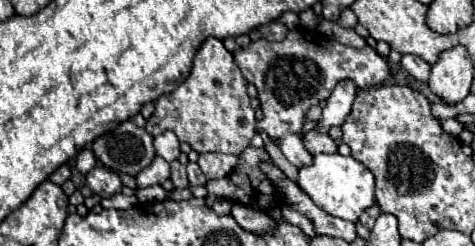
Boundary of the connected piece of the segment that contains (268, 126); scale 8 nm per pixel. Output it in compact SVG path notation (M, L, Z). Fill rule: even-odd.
M293 30L283 42L259 38L247 48L237 50L233 56L245 80L259 92L263 120L257 122L257 134L265 132L295 166L311 162L311 154L301 142L301 130L311 106L327 100L335 84L341 80L353 80L357 88L369 88L379 86L389 78L387 60L383 60L371 46L359 50L307 30Z

